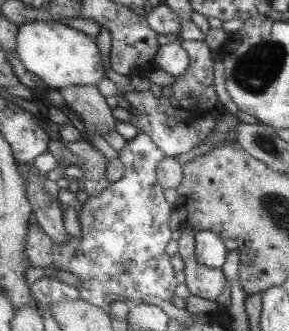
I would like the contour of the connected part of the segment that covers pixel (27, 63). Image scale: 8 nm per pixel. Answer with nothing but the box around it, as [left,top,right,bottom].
[18,21,106,90]

